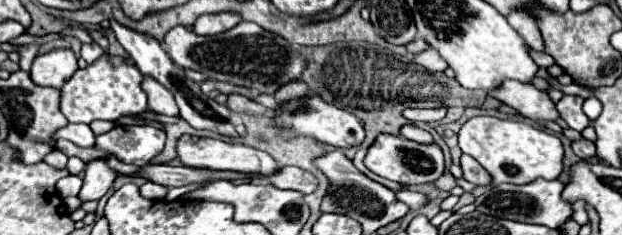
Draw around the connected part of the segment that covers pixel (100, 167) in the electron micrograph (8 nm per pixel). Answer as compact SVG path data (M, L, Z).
M103 160L89 162L87 170L85 170L85 178L83 178L83 188L77 194L77 198L81 202L103 198L115 178L117 178L117 172L113 172Z

